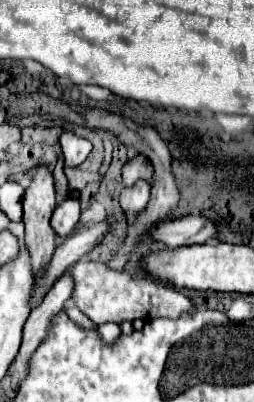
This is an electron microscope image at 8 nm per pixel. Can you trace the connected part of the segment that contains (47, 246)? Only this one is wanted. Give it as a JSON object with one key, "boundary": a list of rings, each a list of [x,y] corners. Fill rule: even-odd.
{"boundary":[[[38,165],[30,187],[24,195],[24,225],[26,225],[26,247],[32,255],[34,275],[40,277],[42,269],[52,259],[56,249],[56,233],[50,227],[50,217],[56,207],[54,181],[46,165]]]}

